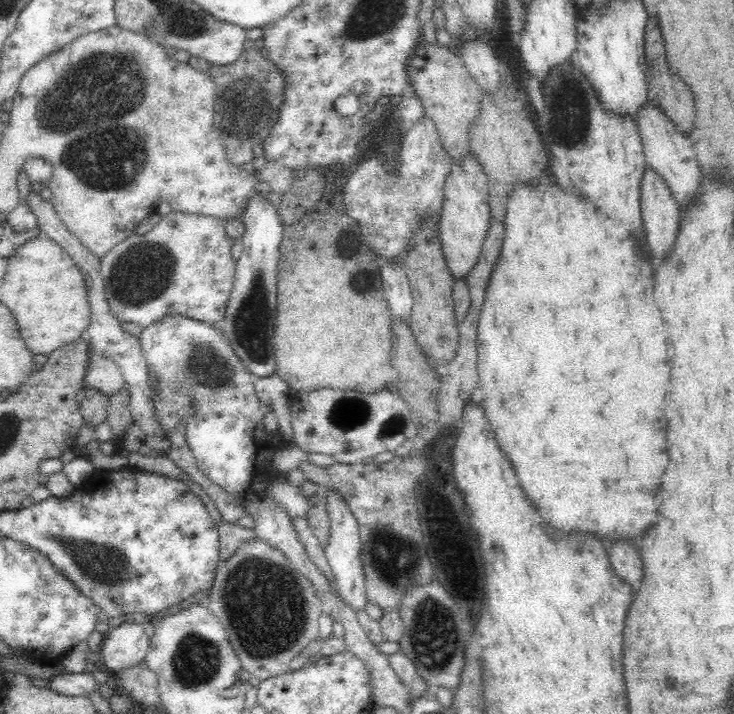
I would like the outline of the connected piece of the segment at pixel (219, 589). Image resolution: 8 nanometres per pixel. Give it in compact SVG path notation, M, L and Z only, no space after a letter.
M259 537L242 542L217 568L207 598L210 612L219 618L227 637L239 656L241 668L252 674L253 682L260 682L290 671L290 662L318 637L318 620L322 614L320 599L314 585L286 558L286 555Z

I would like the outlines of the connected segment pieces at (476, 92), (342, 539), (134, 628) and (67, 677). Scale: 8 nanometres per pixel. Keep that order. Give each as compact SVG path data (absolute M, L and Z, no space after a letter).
M422 38L414 48L406 64L408 82L424 107L425 114L434 121L442 146L451 160L464 158L471 150L469 128L480 114L483 91L472 78L469 70L453 48L444 47L438 42L426 42Z
M323 488L321 494L326 497L326 508L330 517L330 538L323 550L334 574L340 597L346 602L352 613L365 610L364 607L368 600L365 594L365 574L361 559L361 540L357 520L338 493L334 493L332 489Z
M122 623L104 635L99 646L99 665L107 671L121 671L145 660L150 636L144 631L147 623Z
M65 671L59 675L50 677L41 683L60 694L69 696L90 697L92 692L99 690L99 684L88 673L70 673Z

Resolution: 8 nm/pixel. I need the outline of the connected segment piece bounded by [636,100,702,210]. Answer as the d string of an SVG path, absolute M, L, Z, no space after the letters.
M646 100L644 106L640 106L636 124L642 137L645 166L662 176L679 208L685 210L691 204L690 200L698 194L702 177L693 142L677 129L661 108L654 106L649 100Z

